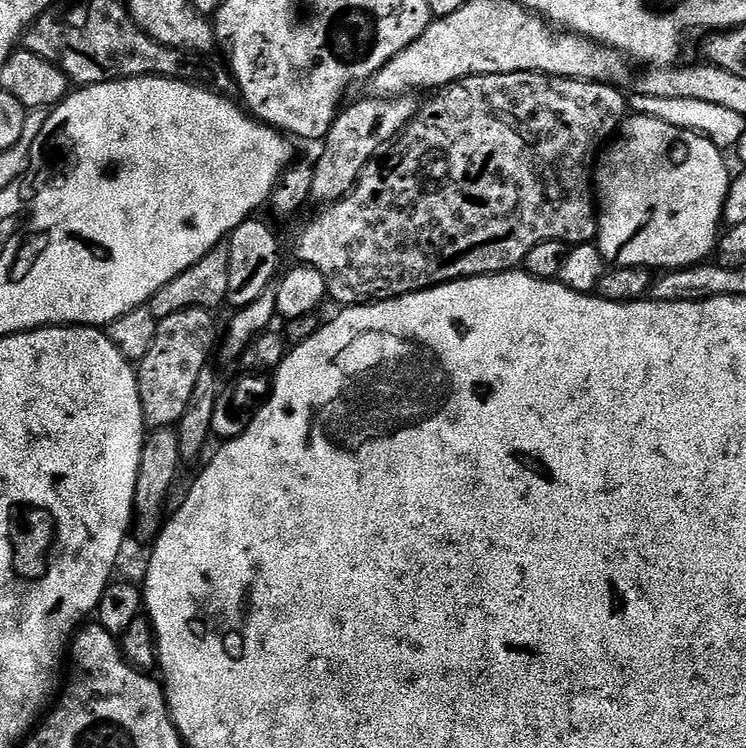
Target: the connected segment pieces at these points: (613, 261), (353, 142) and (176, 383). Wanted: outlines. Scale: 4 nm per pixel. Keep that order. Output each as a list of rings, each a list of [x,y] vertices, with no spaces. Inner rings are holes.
[[[629,115],[620,125],[618,138],[599,153],[594,164],[594,199],[598,209],[596,245],[605,265],[665,272],[703,263],[706,256],[696,252],[700,248],[700,236],[717,239],[722,226],[730,183],[724,156],[721,149],[697,132],[675,128],[658,118]]]
[[[415,95],[389,96],[387,98],[371,98],[372,100],[360,100],[357,104],[352,104],[348,109],[337,115],[336,120],[330,126],[330,130],[324,135],[320,157],[315,157],[314,182],[312,183],[311,199],[317,200],[317,205],[327,206],[333,204],[335,200],[340,200],[356,185],[362,170],[377,156],[381,155],[391,145],[392,141],[403,132],[405,126],[413,120],[420,111],[421,101],[415,100]]]
[[[191,308],[178,310],[178,314],[170,314],[170,318],[159,320],[154,346],[150,346],[146,358],[142,358],[136,368],[142,414],[149,429],[175,429],[182,414],[186,414],[186,406],[190,406],[190,394],[194,394],[194,386],[198,382],[198,374],[209,367],[208,355],[211,352],[213,355],[218,340],[218,328],[216,332],[216,320],[212,316],[215,315],[207,308]]]

